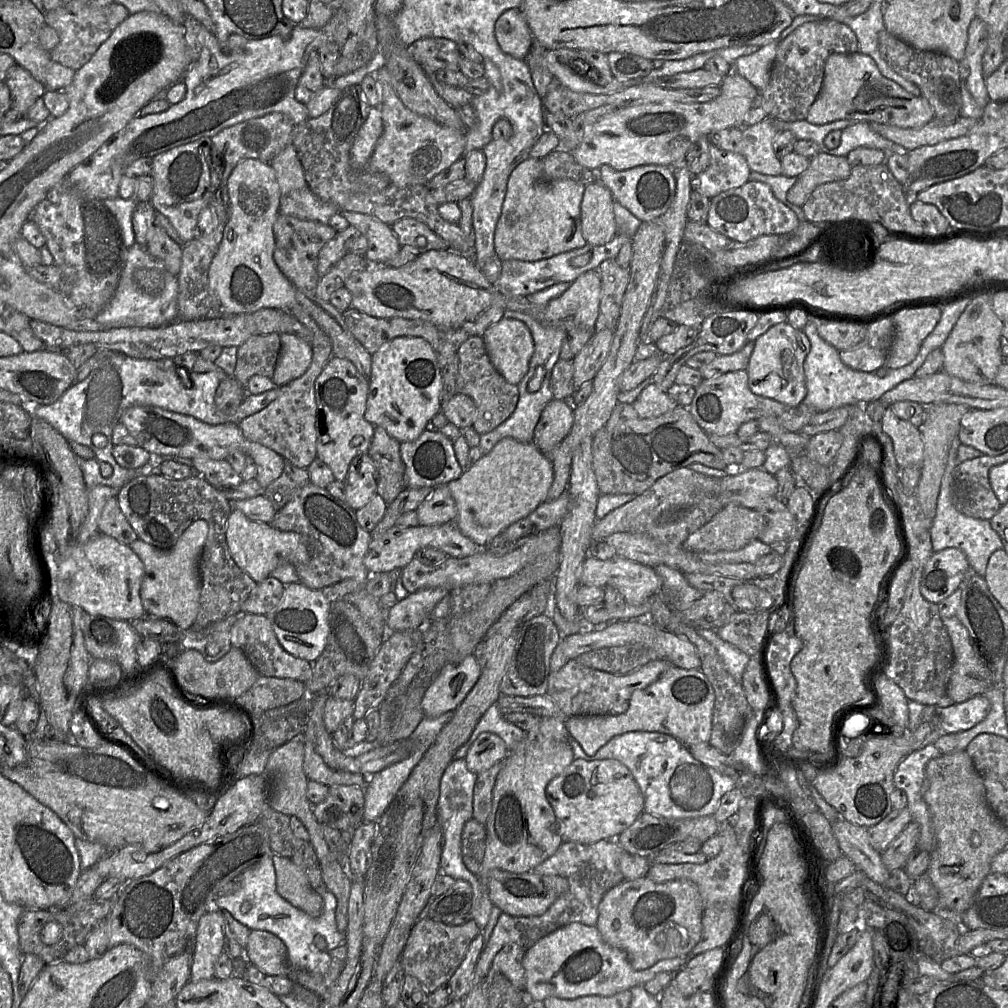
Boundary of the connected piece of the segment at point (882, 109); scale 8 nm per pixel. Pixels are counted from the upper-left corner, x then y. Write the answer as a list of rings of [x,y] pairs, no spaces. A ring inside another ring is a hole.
[[[832,53],[825,62],[821,90],[811,105],[806,121],[823,125],[836,120],[876,122],[901,128],[915,128],[934,118],[934,111],[923,96],[914,96],[884,77],[874,60],[863,53]]]

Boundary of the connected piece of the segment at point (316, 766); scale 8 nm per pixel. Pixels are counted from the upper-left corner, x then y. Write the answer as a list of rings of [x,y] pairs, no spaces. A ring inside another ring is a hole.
[[[304,741],[303,770],[308,780],[313,780],[328,787],[335,785],[358,786],[365,792],[366,778],[358,773],[329,768],[317,754],[310,742]]]

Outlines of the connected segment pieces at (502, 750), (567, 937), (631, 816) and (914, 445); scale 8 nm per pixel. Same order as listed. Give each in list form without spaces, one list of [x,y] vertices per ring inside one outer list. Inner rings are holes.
[[[481,733],[469,748],[465,761],[470,772],[481,774],[503,761],[509,750],[498,735]]]
[[[571,923],[540,939],[524,955],[525,990],[533,1001],[543,1002],[548,997],[576,999],[584,996],[611,997],[644,985],[662,972],[676,973],[685,968],[687,956],[658,961],[645,970],[635,970],[627,954],[607,944],[596,926]]]
[[[575,759],[548,784],[546,797],[562,828],[563,841],[581,844],[616,840],[644,812],[644,797],[631,771],[614,759]]]
[[[890,406],[882,416],[881,426],[892,440],[899,468],[916,466],[921,469],[924,443],[919,429],[909,421],[898,418]]]

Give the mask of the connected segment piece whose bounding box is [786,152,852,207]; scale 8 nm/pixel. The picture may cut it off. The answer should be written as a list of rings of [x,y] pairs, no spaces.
[[[819,152],[810,158],[807,169],[797,177],[796,183],[788,190],[788,202],[802,207],[815,188],[847,178],[851,169],[846,156]]]

